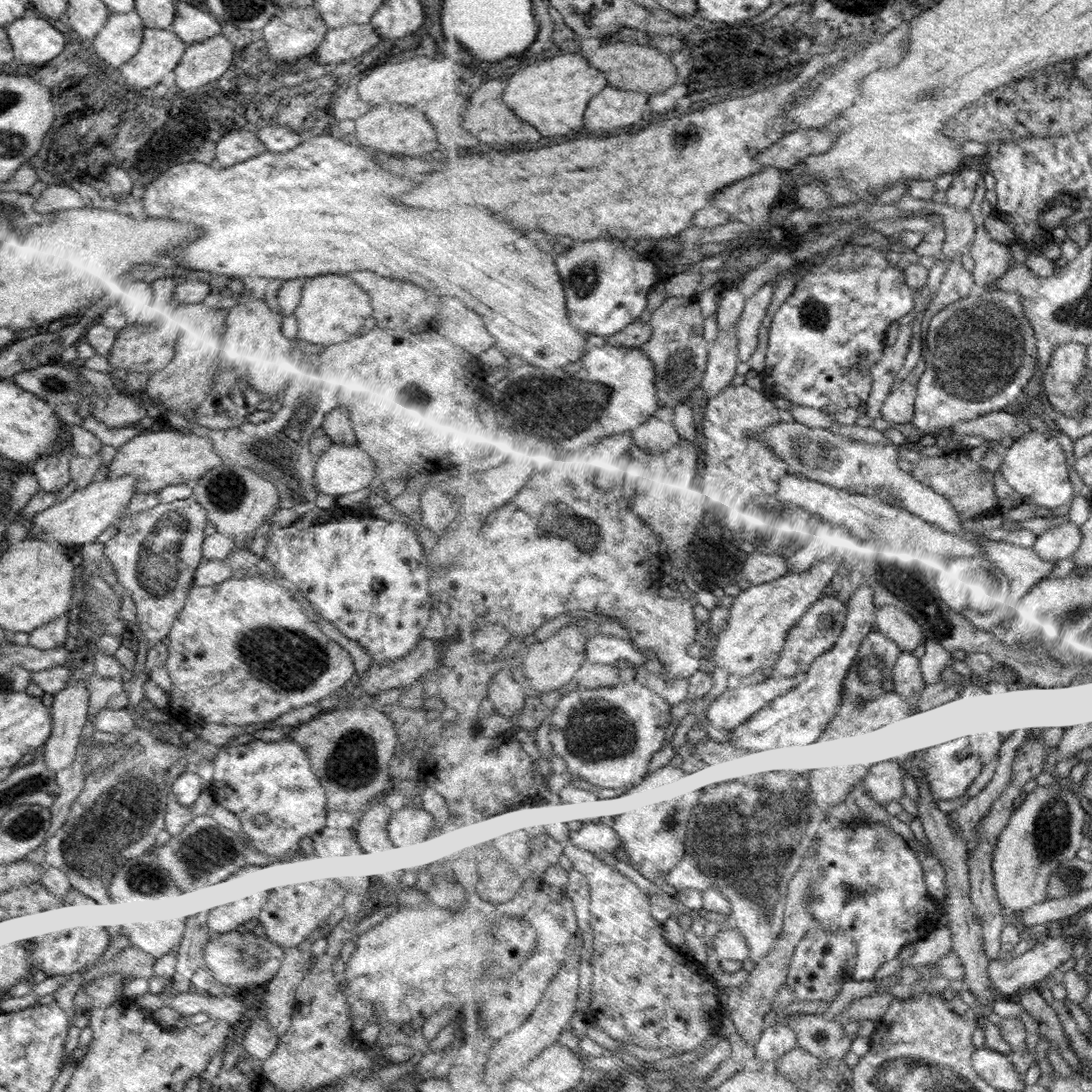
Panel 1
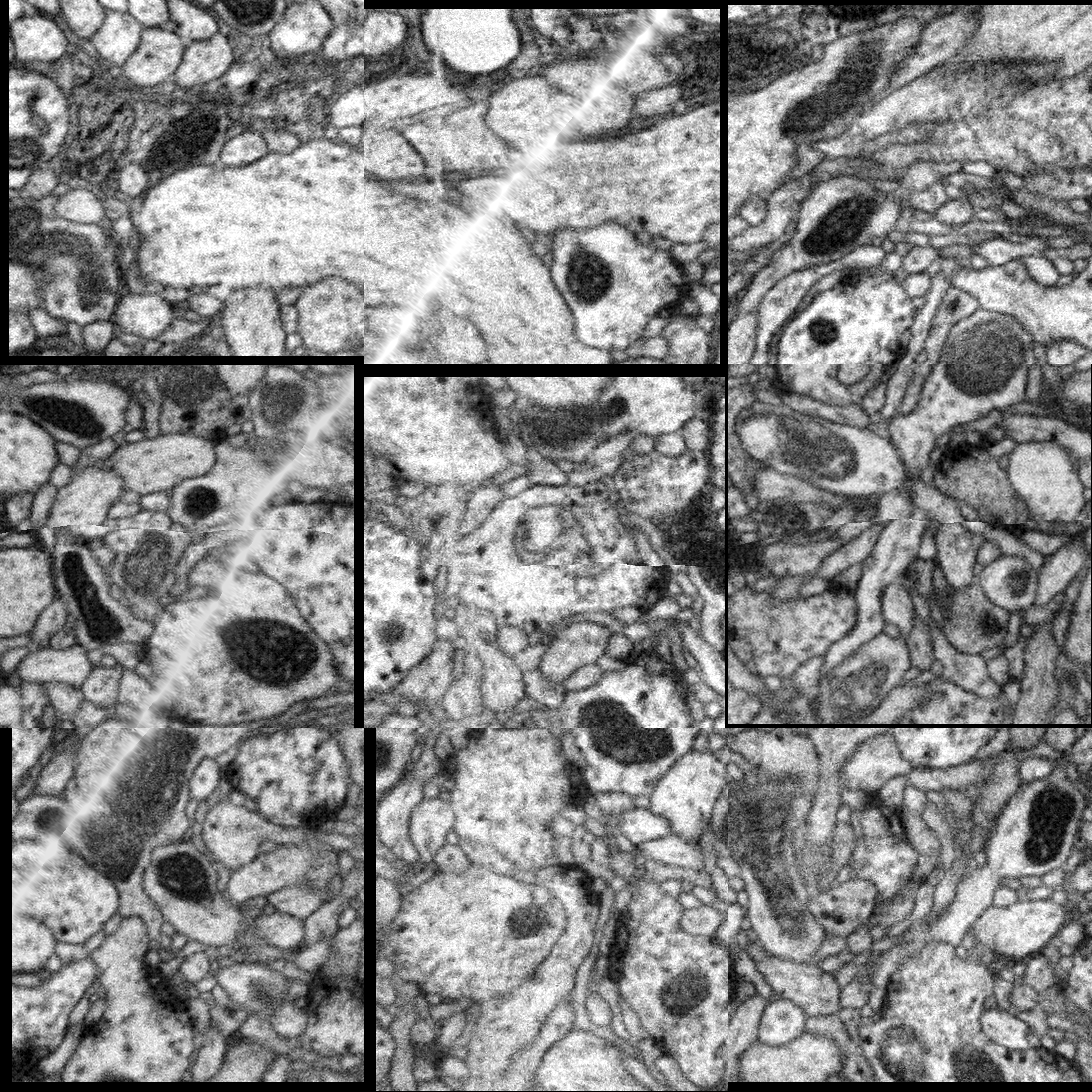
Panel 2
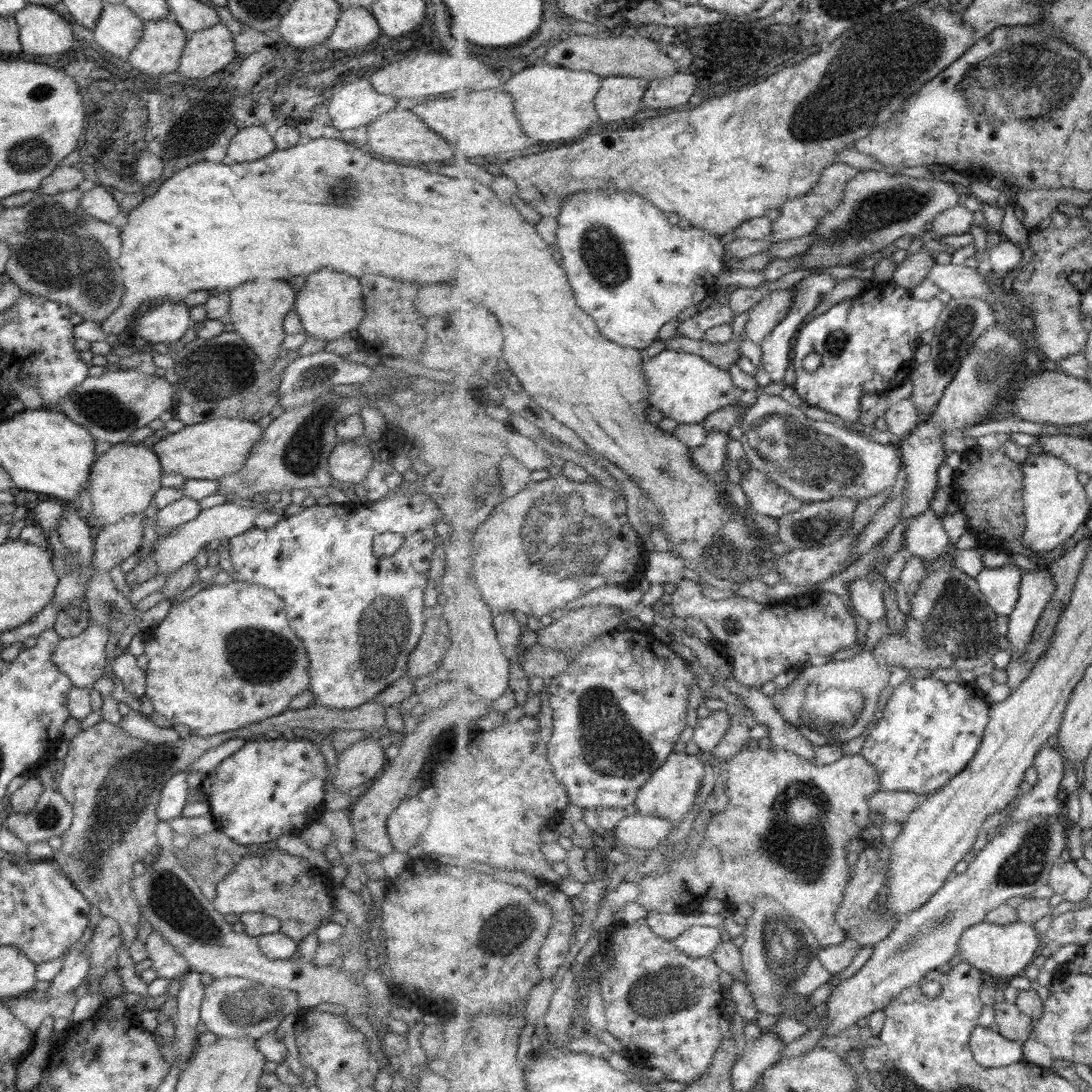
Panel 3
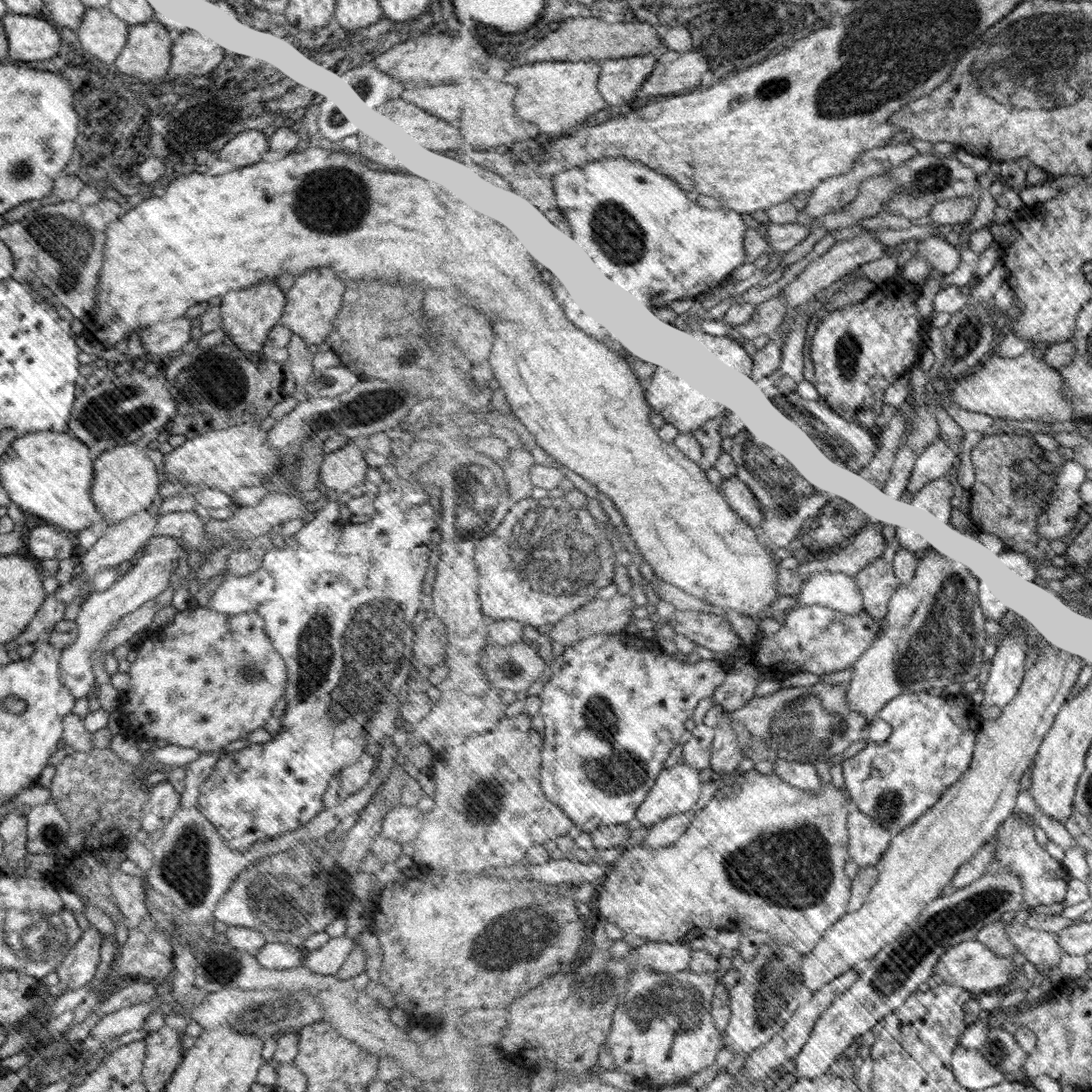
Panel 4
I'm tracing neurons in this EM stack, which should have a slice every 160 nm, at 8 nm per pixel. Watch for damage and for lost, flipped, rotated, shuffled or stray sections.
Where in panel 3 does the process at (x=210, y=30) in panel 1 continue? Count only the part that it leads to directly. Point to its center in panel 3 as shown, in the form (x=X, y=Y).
(x=192, y=16)

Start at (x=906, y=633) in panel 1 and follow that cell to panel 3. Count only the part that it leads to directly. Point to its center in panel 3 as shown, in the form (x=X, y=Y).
(x=868, y=599)

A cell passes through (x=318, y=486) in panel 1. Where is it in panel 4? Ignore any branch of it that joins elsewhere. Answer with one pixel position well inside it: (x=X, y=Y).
(x=341, y=470)

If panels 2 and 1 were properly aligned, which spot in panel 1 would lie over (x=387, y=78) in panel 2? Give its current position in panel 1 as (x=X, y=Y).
(x=401, y=52)

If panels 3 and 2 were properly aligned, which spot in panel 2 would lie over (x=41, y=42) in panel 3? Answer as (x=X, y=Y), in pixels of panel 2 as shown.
(x=34, y=40)

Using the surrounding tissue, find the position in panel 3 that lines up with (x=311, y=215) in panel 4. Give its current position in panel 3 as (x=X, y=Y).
(x=320, y=202)

